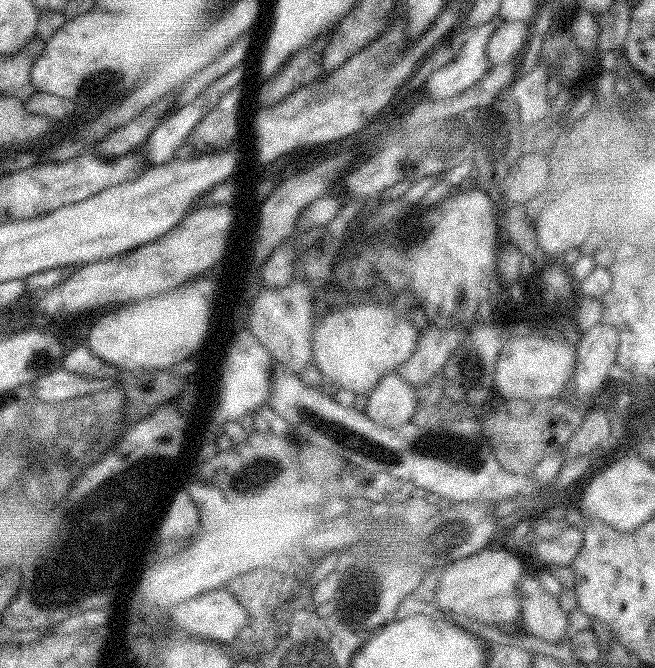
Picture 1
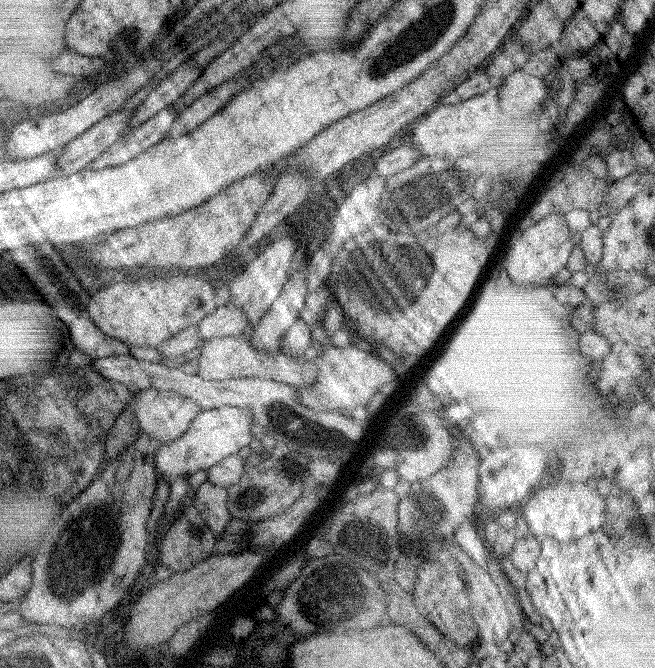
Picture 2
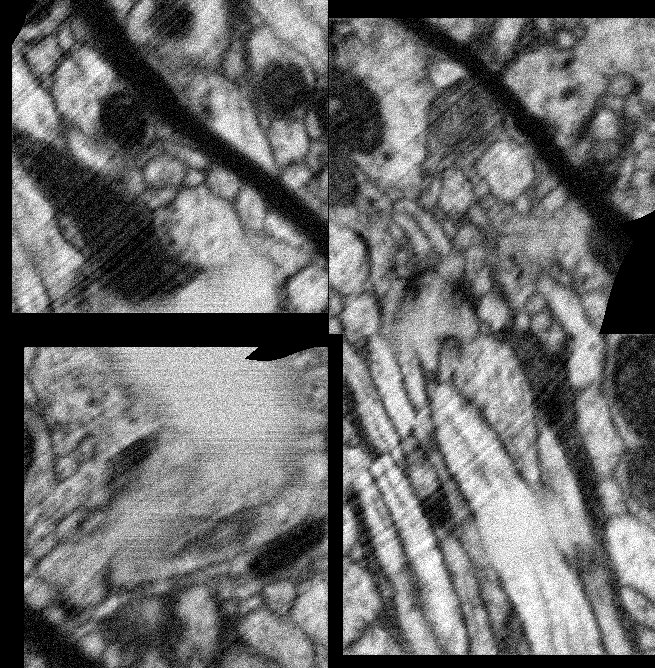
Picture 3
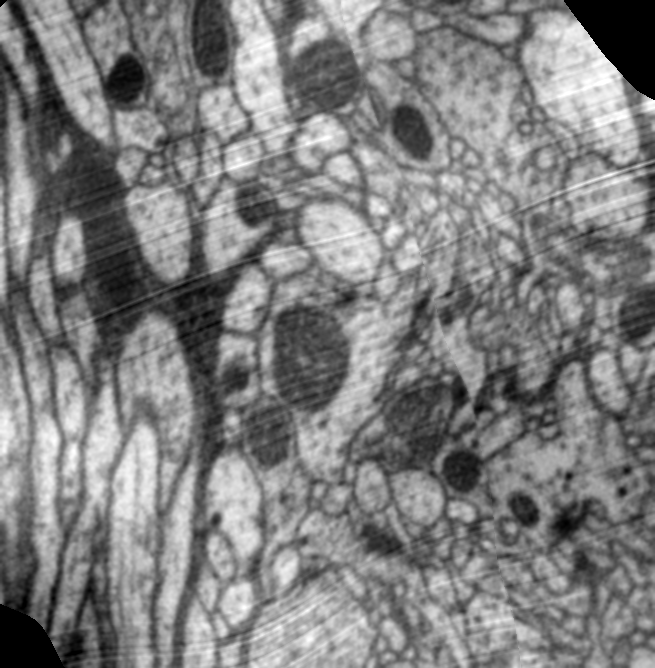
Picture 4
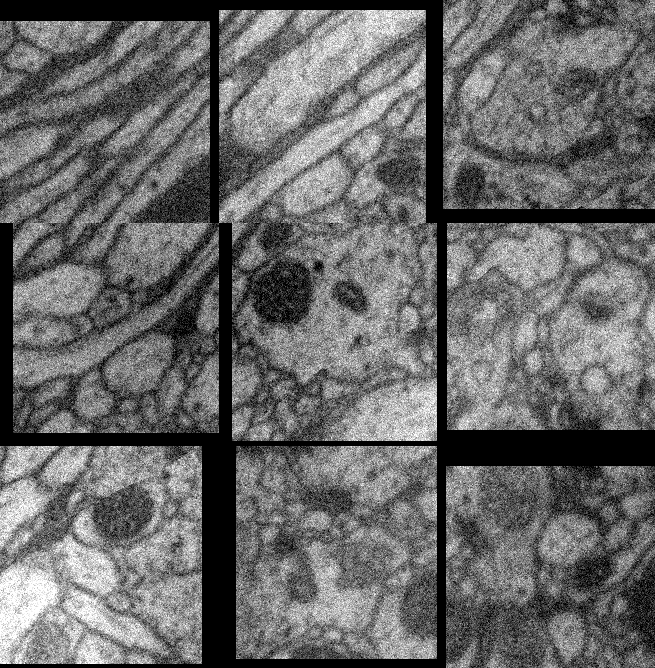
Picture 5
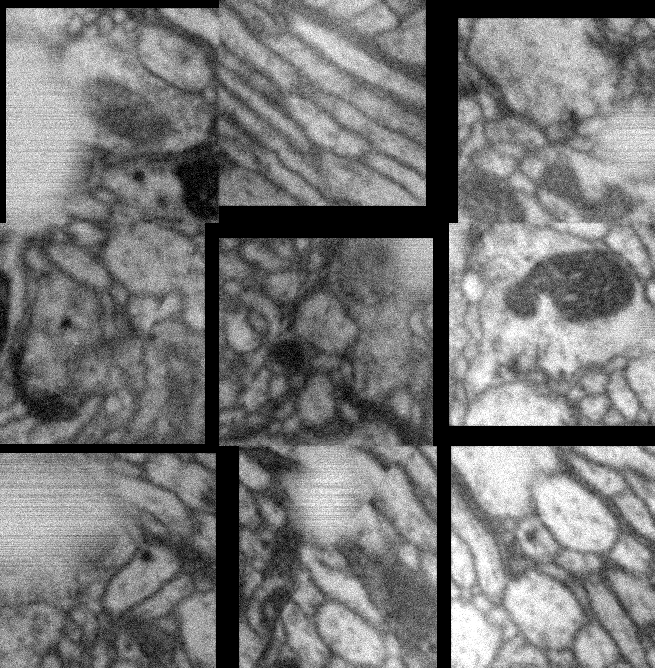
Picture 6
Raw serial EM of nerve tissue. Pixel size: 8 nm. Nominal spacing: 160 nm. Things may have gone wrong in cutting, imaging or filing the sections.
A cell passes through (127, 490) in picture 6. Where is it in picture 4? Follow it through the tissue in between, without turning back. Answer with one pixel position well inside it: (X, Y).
(242, 156)

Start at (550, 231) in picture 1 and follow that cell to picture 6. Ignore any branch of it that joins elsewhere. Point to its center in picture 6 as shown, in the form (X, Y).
(150, 258)

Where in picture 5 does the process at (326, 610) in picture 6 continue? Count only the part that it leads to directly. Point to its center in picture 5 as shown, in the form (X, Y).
(314, 190)

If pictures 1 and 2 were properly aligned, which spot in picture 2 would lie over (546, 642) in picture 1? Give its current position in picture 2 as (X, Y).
(505, 649)

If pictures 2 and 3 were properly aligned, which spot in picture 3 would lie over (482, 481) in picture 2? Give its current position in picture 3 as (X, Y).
(185, 643)

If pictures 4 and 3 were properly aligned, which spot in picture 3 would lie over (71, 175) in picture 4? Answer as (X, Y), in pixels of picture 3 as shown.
(85, 237)

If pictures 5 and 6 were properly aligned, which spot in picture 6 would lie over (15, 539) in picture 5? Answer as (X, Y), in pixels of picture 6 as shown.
(163, 547)

